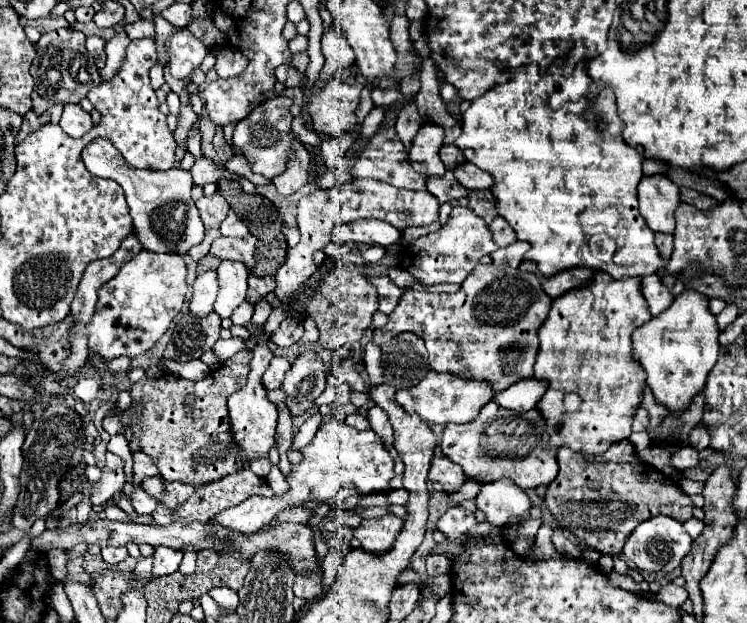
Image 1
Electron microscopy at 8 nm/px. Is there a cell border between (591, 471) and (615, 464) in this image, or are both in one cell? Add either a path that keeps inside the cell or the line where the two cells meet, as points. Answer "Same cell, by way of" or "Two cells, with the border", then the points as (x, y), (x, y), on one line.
Same cell, by way of (603, 473)

